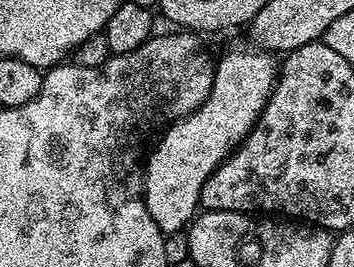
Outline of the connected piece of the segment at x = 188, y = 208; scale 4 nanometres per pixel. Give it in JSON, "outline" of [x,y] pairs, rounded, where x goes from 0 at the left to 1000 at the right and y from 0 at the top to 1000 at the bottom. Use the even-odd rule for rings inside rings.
{"outline":[[[706,172],[709,180],[664,180],[655,195],[641,195],[630,213],[616,213],[607,247],[607,303],[596,326],[596,348],[579,367],[579,382],[556,408],[551,419],[540,419],[531,434],[520,434],[486,461],[483,479],[460,509],[460,528],[452,532],[449,554],[438,554],[427,569],[427,588],[412,588],[410,599],[410,640],[404,652],[404,760],[412,764],[421,801],[444,846],[466,876],[480,876],[486,869],[508,869],[525,858],[537,843],[540,828],[551,820],[556,805],[556,783],[565,775],[562,730],[568,712],[579,697],[579,682],[588,667],[607,648],[610,629],[641,596],[647,573],[672,543],[689,517],[695,517],[701,494],[720,476],[723,449],[732,446],[734,427],[743,419],[743,404],[754,393],[754,375],[766,360],[766,333],[782,296],[782,225],[774,206],[763,195],[749,195],[734,187],[729,176]]]}

